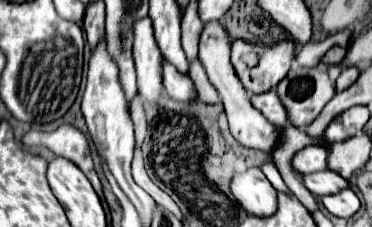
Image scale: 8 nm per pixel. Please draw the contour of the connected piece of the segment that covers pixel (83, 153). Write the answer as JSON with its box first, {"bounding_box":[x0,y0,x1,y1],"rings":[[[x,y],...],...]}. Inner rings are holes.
{"bounding_box":[21,125,101,195],"rings":[[[61,125],[59,129],[51,131],[51,133],[41,133],[41,131],[29,131],[21,138],[24,147],[35,147],[35,145],[45,145],[49,147],[53,153],[57,153],[57,157],[65,157],[71,163],[75,163],[85,177],[91,181],[91,185],[95,187],[95,191],[101,195],[101,183],[97,173],[93,171],[93,159],[91,159],[91,151],[89,151],[89,143],[85,139],[85,135],[73,127],[73,125]]]}

